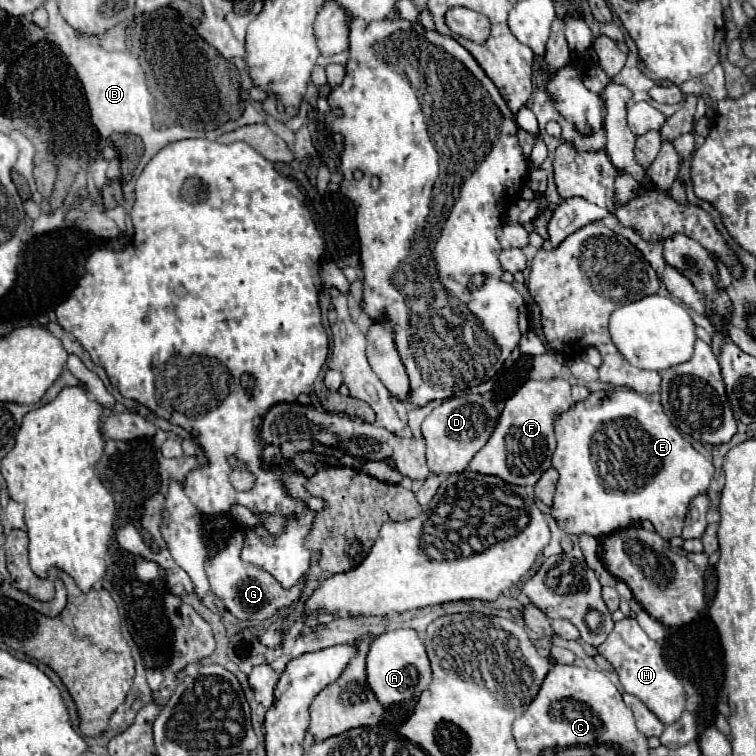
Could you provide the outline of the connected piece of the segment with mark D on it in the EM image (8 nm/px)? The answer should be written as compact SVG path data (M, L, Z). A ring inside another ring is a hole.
M467 394L461 398L447 398L423 422L423 438L427 444L427 466L435 474L459 474L471 458L489 440L501 408L485 394Z

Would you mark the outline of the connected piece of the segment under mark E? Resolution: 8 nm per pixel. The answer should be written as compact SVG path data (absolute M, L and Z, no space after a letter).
M614 386L622 387L615 388L615 390L605 390L605 392L591 392L585 400L577 402L573 408L569 408L565 414L561 414L555 422L555 436L557 436L557 450L553 456L553 468L559 472L559 482L557 482L557 492L555 492L555 500L551 506L551 516L557 520L559 528L565 530L567 534L593 534L595 538L599 536L607 536L611 532L615 532L615 528L625 528L629 526L633 520L649 520L655 526L655 532L669 540L673 536L681 536L683 530L683 522L685 522L685 514L689 510L689 504L693 502L695 496L699 494L707 494L709 492L709 484L713 478L713 464L709 458L705 458L703 454L699 454L679 432L677 428L671 424L671 420L667 418L667 414L663 412L663 406L659 402L651 402L645 396L641 396L639 392L627 388L627 386Z

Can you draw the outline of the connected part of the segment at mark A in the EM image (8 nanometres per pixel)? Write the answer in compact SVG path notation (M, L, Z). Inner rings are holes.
M393 630L377 636L371 642L367 654L367 684L379 704L391 706L415 696L415 688L421 684L421 692L431 684L429 658L423 646L423 638L415 630Z

